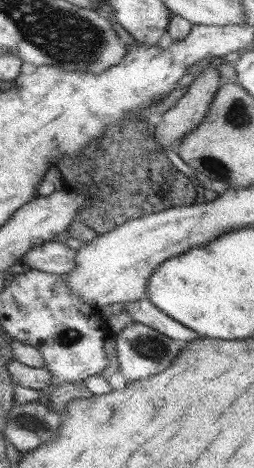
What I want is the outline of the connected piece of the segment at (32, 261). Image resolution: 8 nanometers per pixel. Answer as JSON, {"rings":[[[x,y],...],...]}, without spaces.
{"rings":[[[59,239],[44,242],[30,248],[22,255],[18,266],[27,265],[31,269],[45,271],[54,275],[68,274],[75,267],[76,252]]]}

